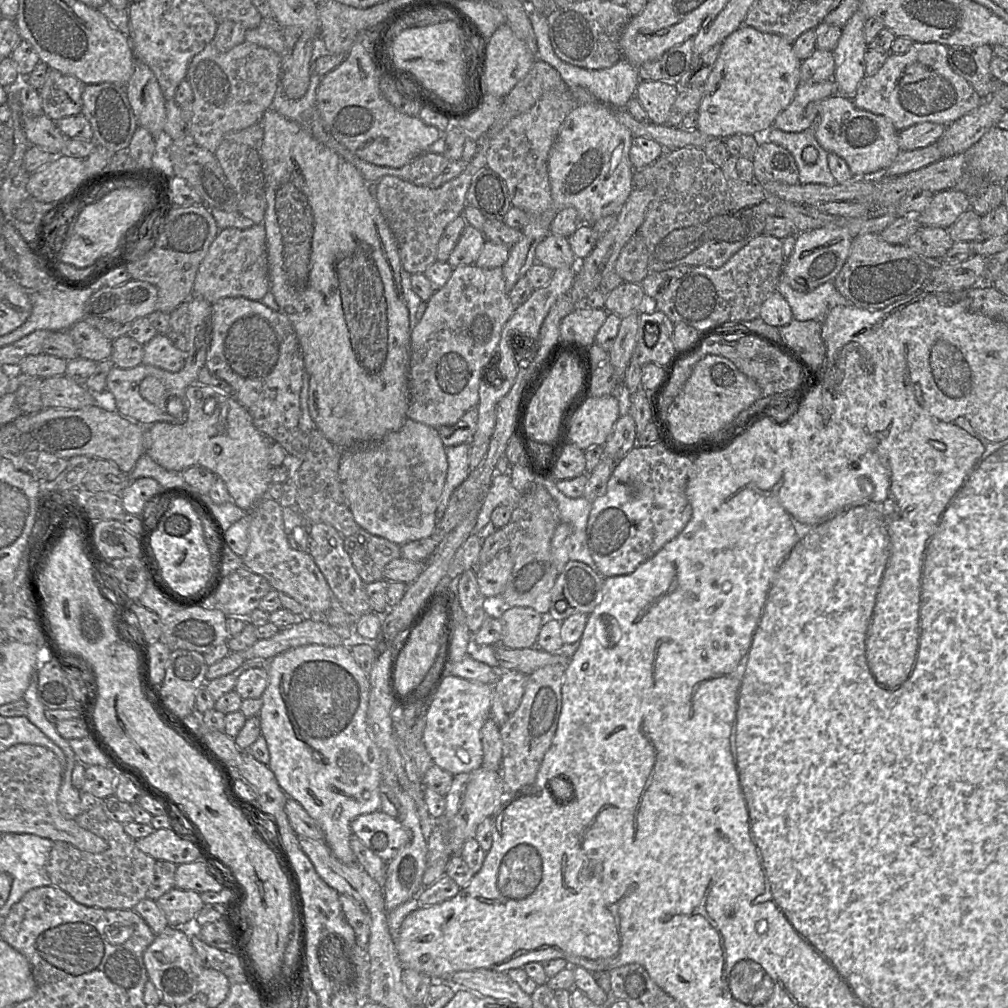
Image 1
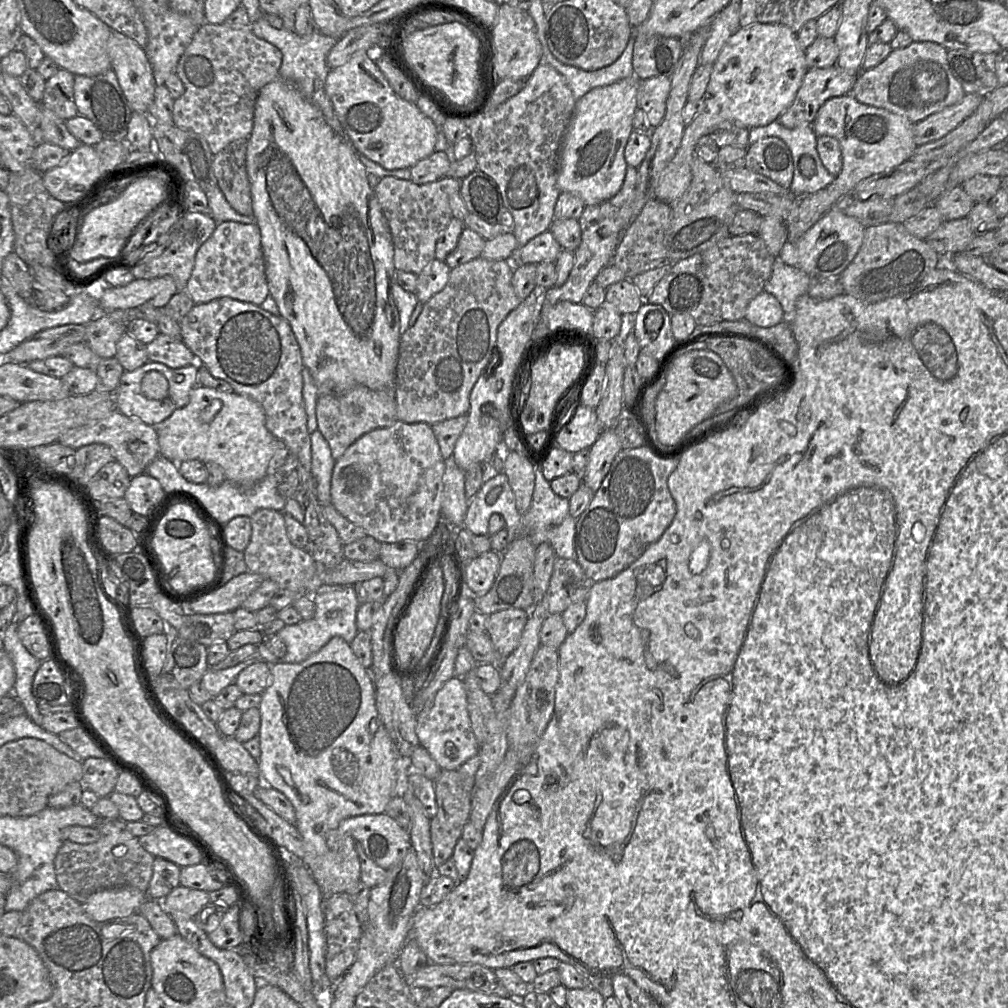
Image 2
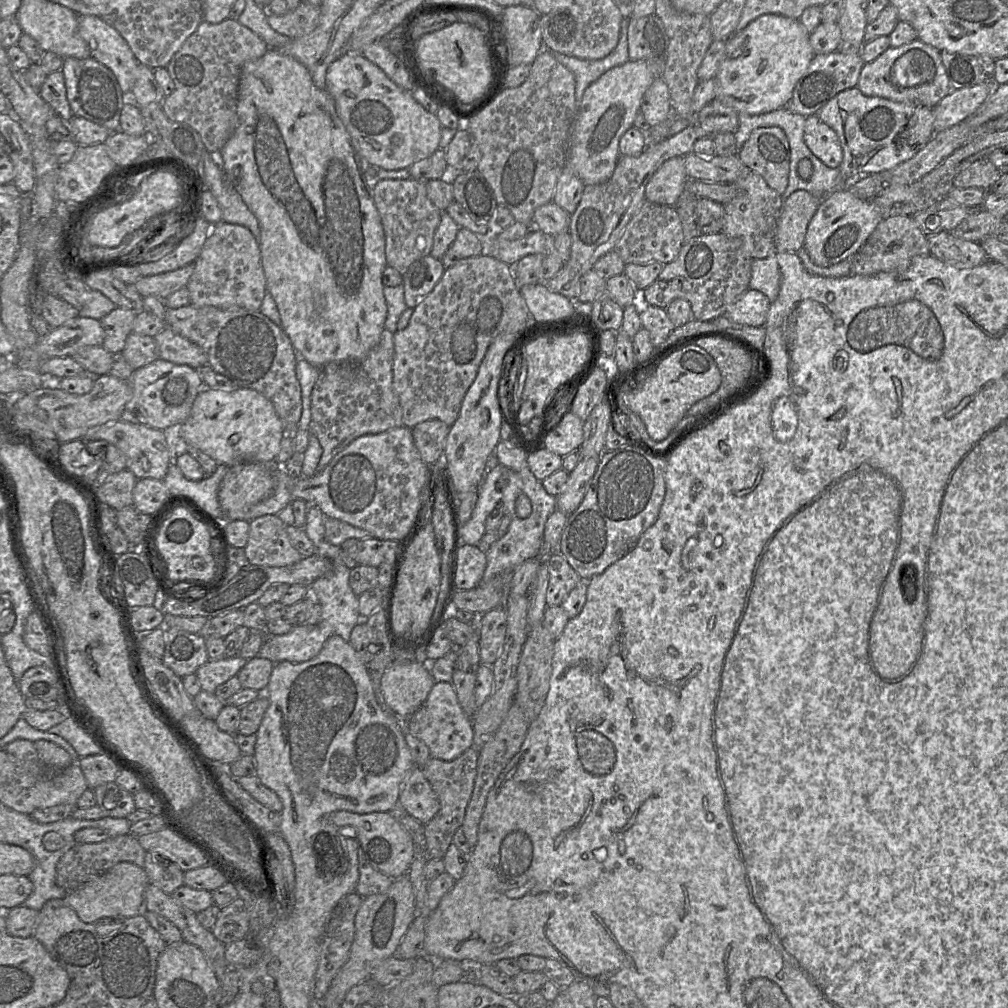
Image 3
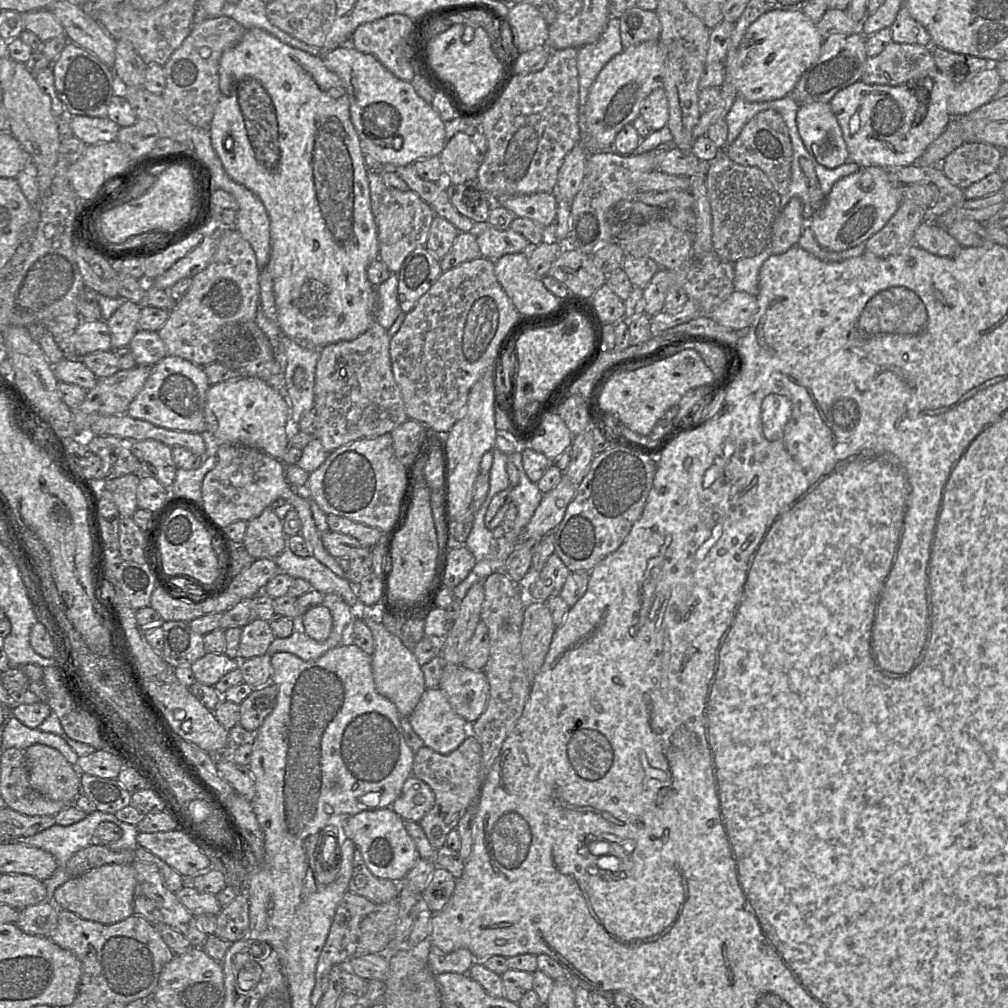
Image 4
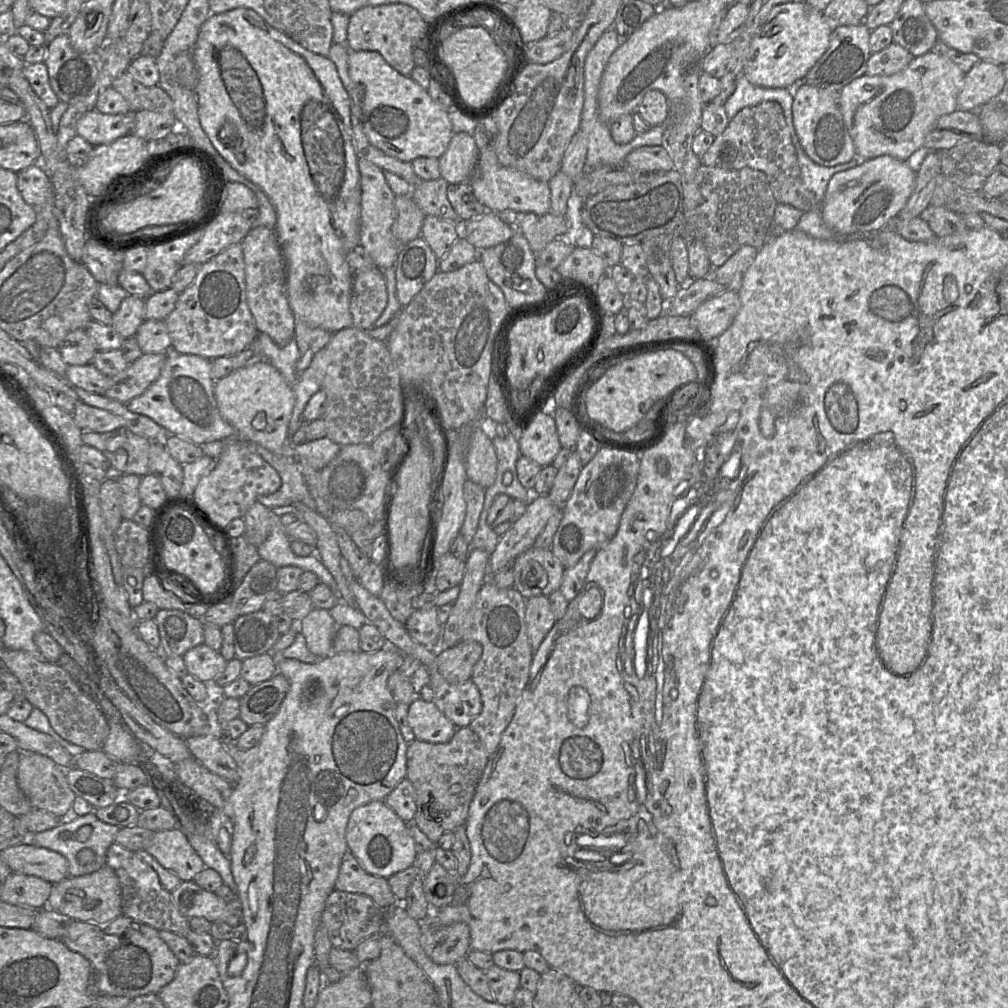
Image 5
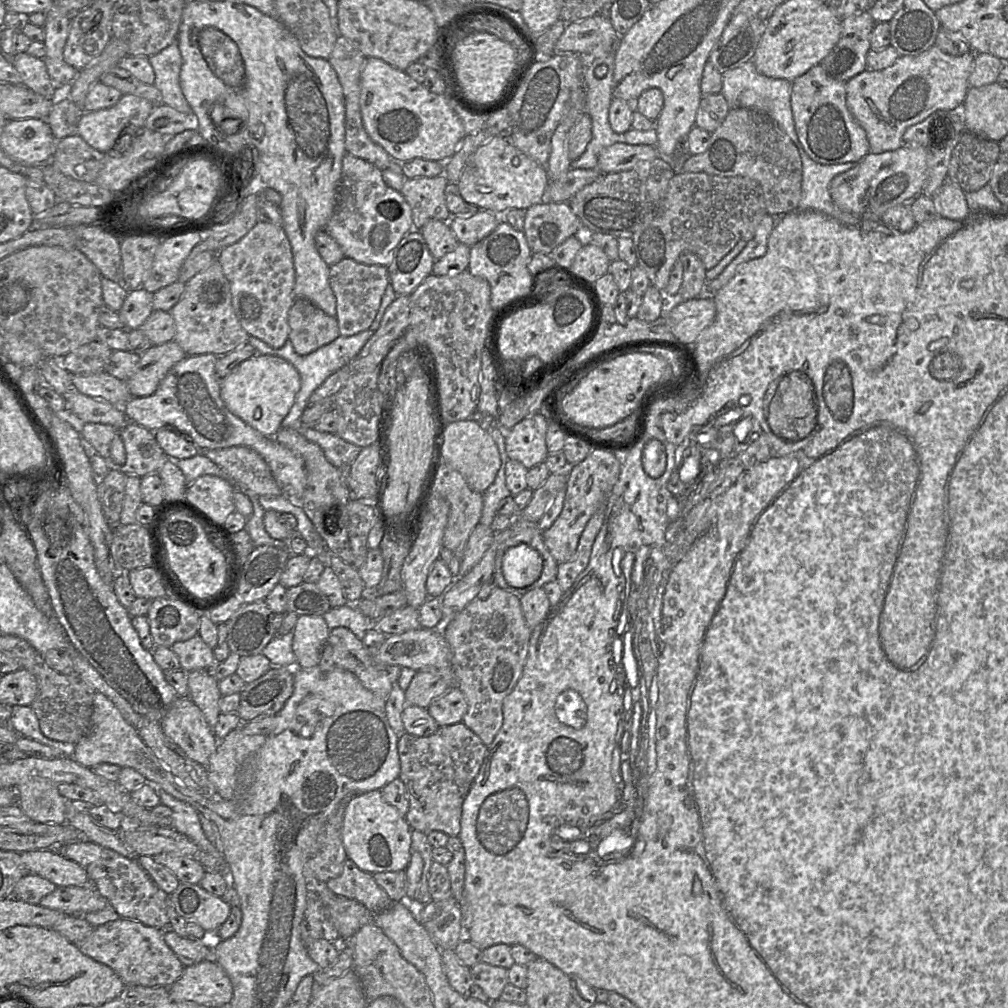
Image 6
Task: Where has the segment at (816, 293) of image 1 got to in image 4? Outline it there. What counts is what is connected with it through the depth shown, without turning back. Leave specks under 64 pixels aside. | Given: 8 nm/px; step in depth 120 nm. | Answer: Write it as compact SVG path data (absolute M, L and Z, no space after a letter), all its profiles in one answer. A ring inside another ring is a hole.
M768 248L749 258L734 262L733 284L736 291L743 291L753 296L759 293L759 271L762 264L772 255Z

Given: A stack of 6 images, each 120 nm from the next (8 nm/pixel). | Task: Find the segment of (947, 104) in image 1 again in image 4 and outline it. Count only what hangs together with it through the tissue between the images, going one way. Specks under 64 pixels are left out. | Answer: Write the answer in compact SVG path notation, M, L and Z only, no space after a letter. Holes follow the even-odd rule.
M891 41L878 55L868 56L861 81L897 86L923 78L936 69L930 46Z

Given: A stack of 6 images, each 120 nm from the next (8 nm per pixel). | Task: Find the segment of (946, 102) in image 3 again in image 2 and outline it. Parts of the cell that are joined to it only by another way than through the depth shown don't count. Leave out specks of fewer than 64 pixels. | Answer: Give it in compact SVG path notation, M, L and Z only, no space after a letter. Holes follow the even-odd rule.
M966 93L963 99L954 105L930 114L913 124L913 137L917 146L937 140L958 126L979 106L984 96Z

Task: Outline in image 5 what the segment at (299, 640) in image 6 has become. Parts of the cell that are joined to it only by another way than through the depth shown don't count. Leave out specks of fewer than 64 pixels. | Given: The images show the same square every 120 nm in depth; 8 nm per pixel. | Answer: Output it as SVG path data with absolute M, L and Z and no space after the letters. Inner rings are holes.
M314 608L299 622L299 632L304 636L308 650L319 657L332 653L335 627L329 611L321 608Z

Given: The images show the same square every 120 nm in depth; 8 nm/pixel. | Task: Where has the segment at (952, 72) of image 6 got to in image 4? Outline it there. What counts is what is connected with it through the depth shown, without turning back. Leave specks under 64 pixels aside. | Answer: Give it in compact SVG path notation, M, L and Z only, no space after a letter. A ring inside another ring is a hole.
M938 69L925 77L933 80L926 103L919 100L909 84L890 86L866 84L861 80L833 96L829 103L842 130L848 161L857 163L860 168L880 166L885 169L916 162L952 118L948 112L948 100L957 85Z

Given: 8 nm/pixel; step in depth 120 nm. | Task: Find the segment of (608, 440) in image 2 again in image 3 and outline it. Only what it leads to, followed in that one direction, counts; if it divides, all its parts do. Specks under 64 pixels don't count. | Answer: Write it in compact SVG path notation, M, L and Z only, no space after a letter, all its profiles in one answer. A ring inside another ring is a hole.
M600 457L582 458L572 472L558 496L556 510L570 515L581 504L592 478L597 470Z

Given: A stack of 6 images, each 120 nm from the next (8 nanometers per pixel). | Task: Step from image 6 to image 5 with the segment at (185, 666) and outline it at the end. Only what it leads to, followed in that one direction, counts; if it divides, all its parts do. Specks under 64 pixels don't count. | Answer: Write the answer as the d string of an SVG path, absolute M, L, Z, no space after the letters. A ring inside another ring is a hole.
M204 643L188 650L182 658L188 673L206 684L212 683L228 663L219 651Z

